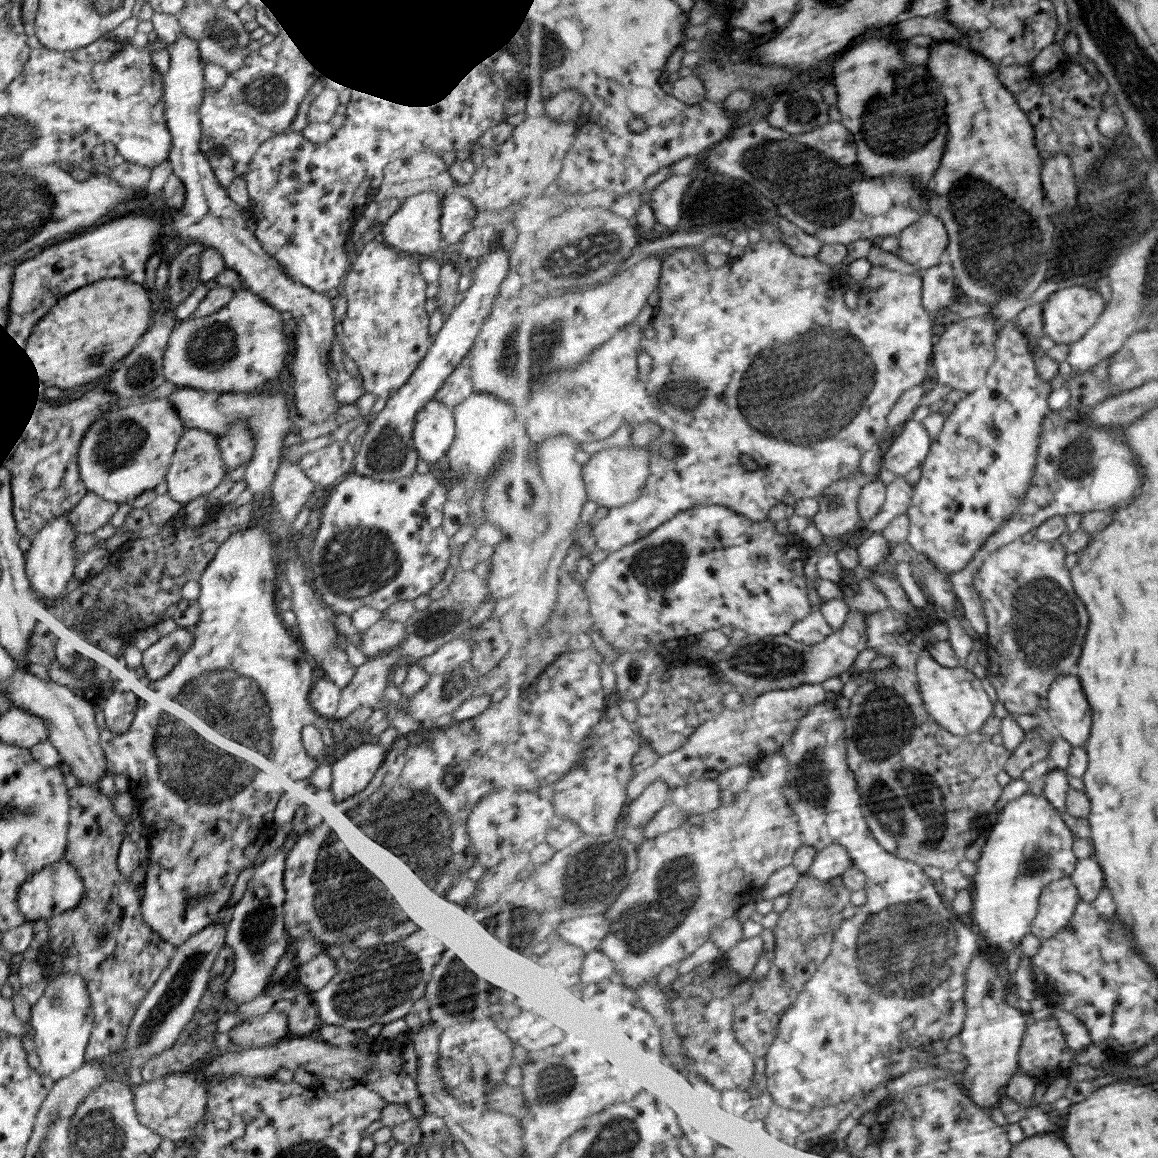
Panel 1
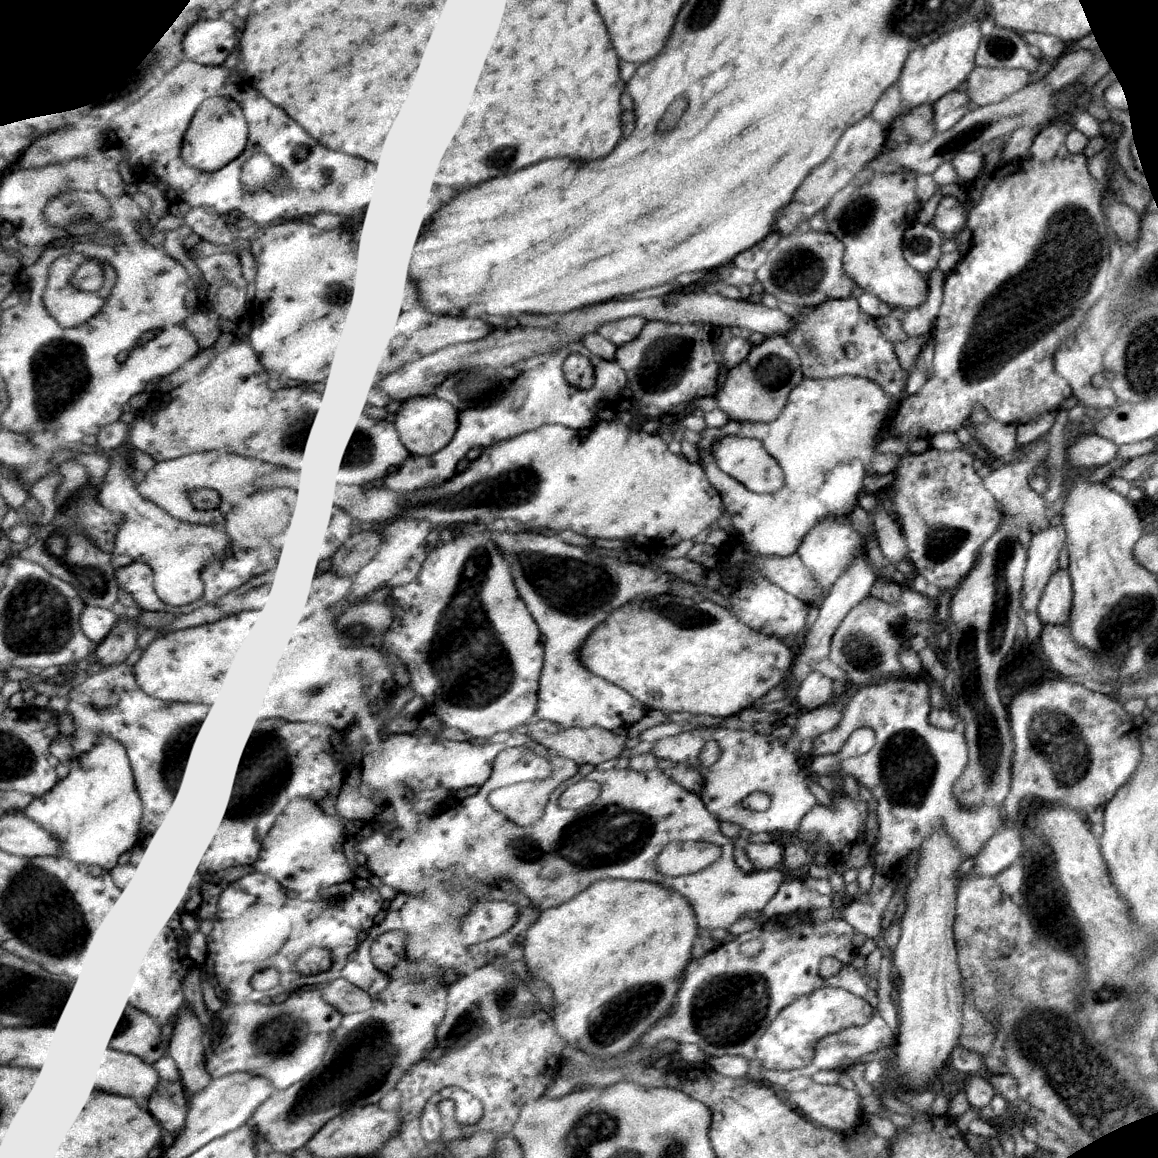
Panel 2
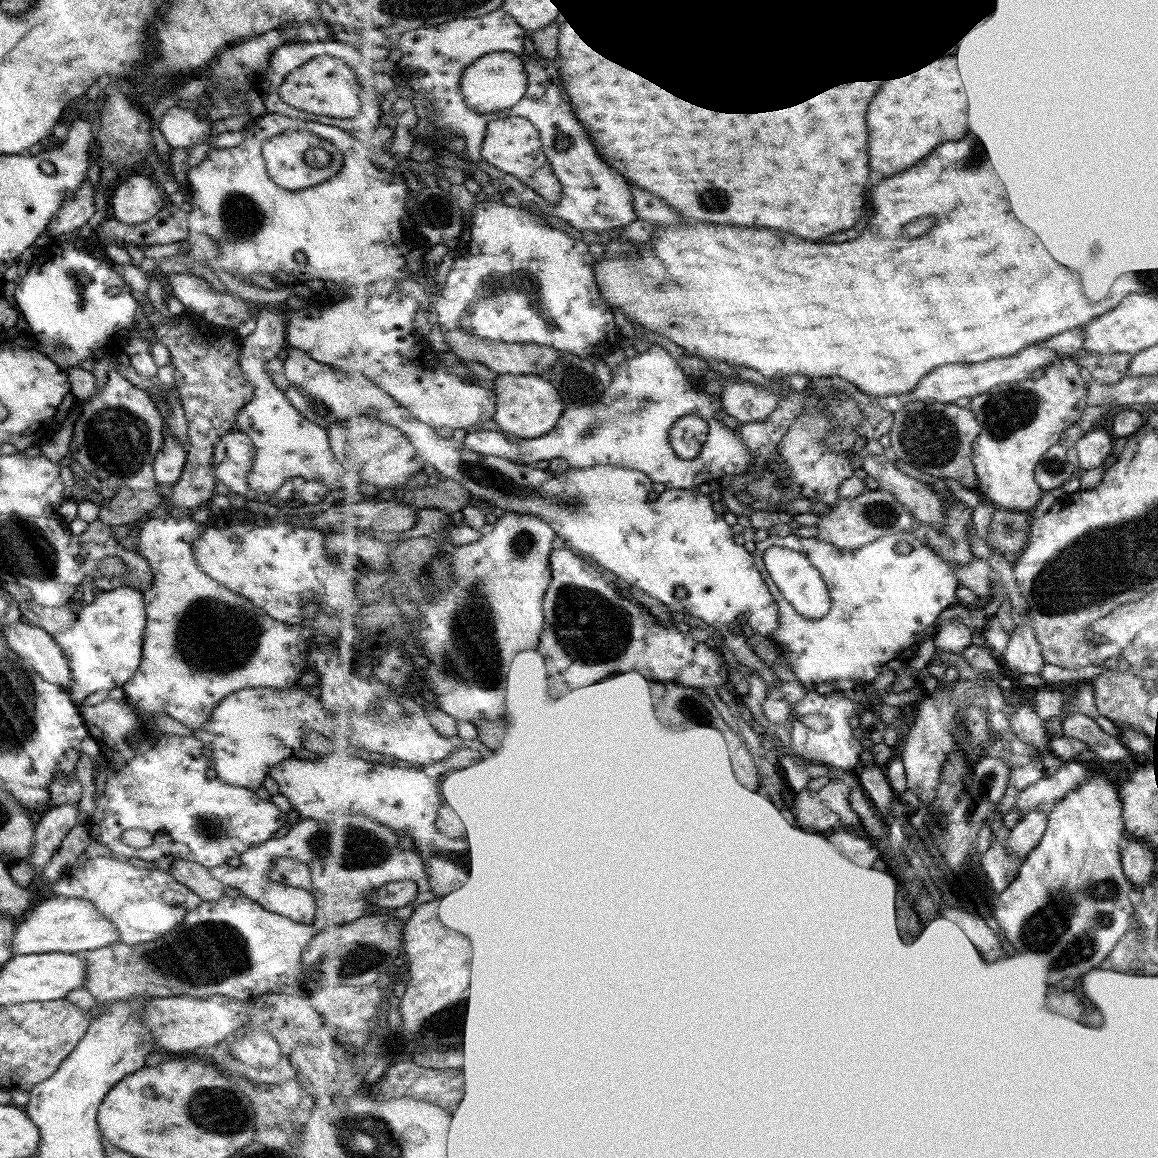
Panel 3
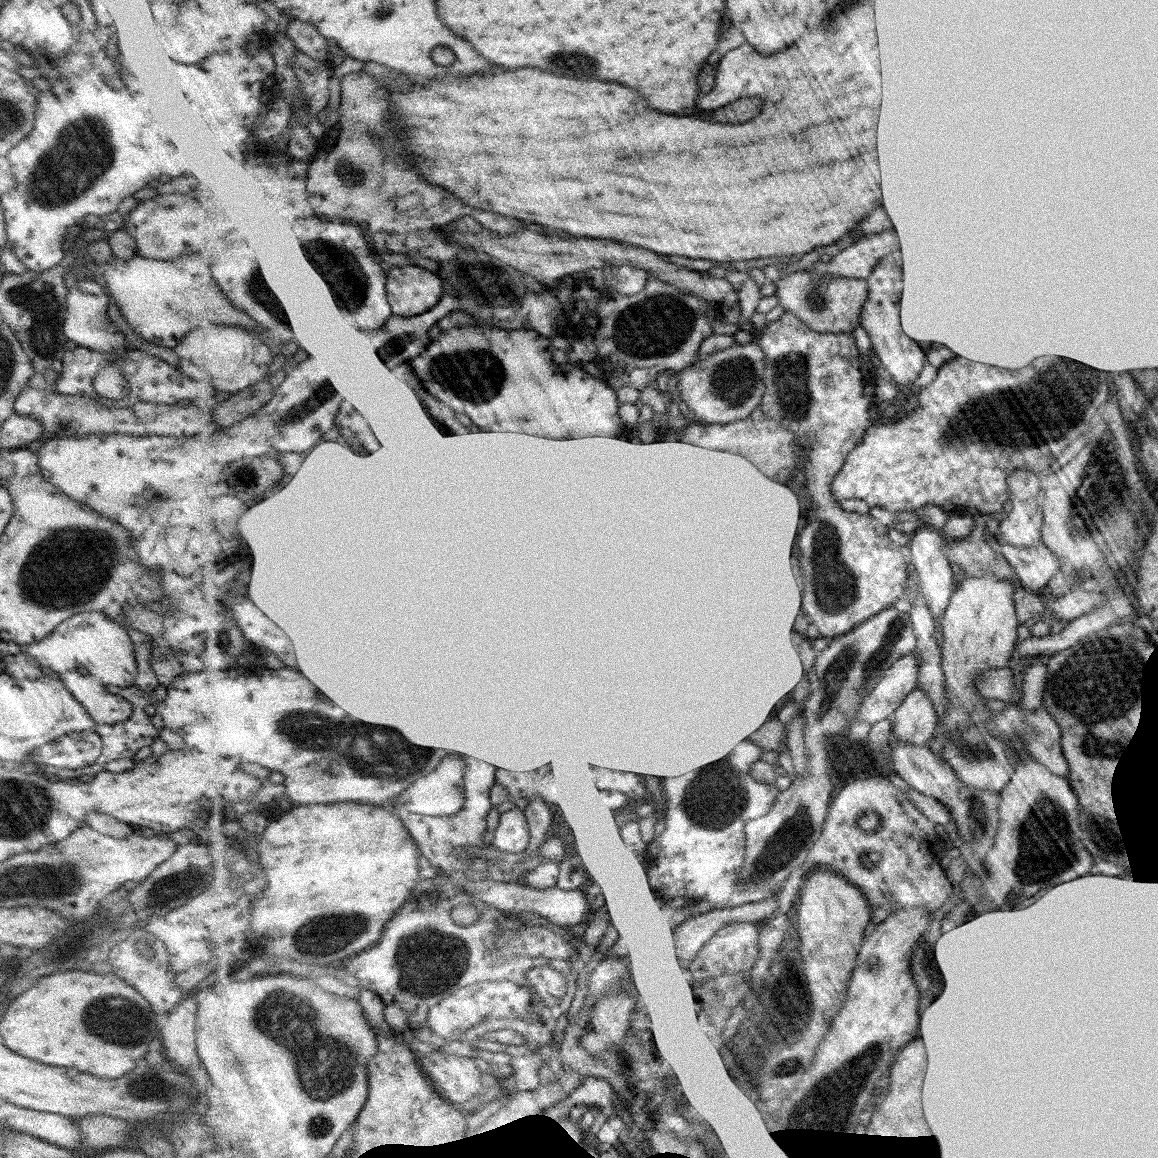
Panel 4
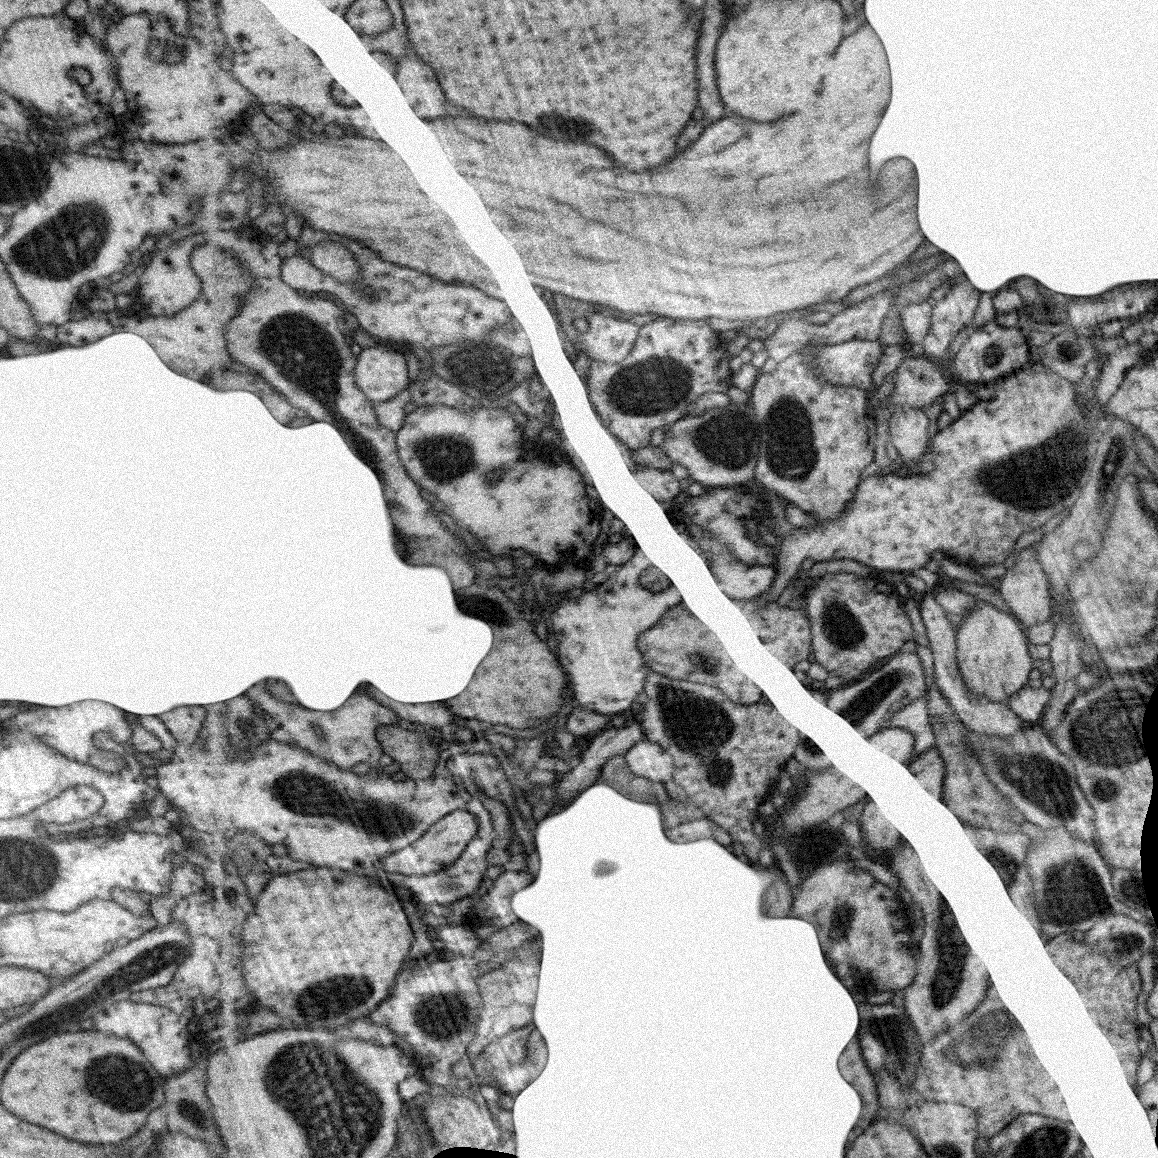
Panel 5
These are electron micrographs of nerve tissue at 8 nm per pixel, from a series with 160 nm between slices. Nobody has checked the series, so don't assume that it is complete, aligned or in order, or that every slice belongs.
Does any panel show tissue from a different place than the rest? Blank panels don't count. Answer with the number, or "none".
1

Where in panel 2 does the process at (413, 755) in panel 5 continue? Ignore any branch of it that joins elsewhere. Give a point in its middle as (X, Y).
(595, 745)

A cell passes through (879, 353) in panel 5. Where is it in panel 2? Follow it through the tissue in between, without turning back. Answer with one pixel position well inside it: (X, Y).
(807, 269)

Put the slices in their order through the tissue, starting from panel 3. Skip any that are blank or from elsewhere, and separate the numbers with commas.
3, 2, 4, 5

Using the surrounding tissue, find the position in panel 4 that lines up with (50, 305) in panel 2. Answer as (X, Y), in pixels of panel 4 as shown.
(103, 70)

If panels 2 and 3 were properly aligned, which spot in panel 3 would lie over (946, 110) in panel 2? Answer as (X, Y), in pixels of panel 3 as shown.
(1135, 360)

